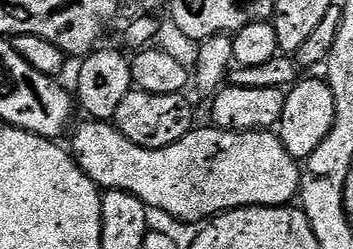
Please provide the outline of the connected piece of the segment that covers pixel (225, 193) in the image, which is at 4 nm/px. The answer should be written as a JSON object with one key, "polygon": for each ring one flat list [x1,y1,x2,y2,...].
{"polygon":[[95,119,85,120,85,125,77,124,71,134,70,152,80,165,80,169,101,190,120,189,139,199,149,210,177,217,180,221,207,222,209,219,228,212,229,209,249,209,251,205,282,205,297,196,300,191,301,166,291,157,279,136,272,131,255,133,231,133,229,129,193,128,182,140,170,147,143,149,116,129,115,124]]}

